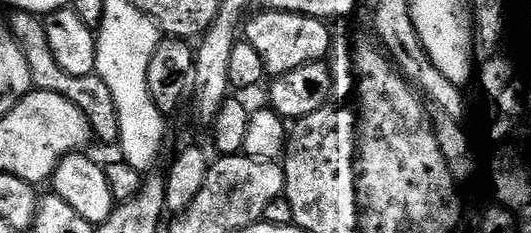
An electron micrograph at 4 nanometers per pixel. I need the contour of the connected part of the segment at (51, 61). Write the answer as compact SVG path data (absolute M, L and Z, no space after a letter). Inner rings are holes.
M27 16L23 17L21 29L23 29L25 41L27 41L27 49L21 50L27 59L27 67L31 71L31 79L34 86L63 95L68 101L75 103L75 107L79 107L79 111L89 120L92 136L96 140L98 137L101 141L116 142L119 137L117 112L111 99L111 93L107 91L107 85L103 83L103 79L93 73L88 73L87 75L67 75L67 71L63 71L59 67L59 63L55 63L55 59L47 47L44 26L36 16L33 16L32 19L27 19Z

